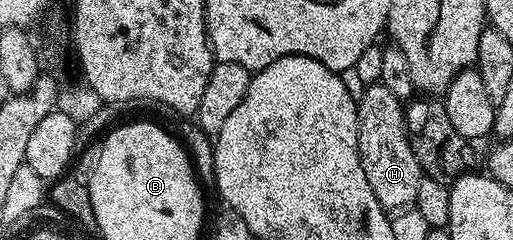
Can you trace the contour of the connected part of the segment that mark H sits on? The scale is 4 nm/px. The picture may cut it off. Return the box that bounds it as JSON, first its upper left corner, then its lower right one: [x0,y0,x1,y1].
[357,81,423,213]

